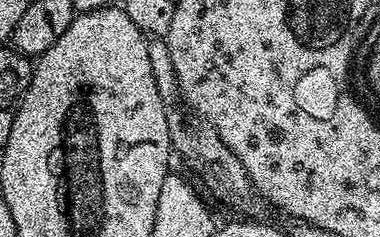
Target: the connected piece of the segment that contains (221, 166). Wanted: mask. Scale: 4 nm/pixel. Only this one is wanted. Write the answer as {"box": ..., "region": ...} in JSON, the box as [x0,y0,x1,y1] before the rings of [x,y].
{"box":[148,36,262,210],"region":[[[160,36],[149,37],[148,51],[150,52],[150,72],[154,72],[154,84],[158,84],[158,92],[166,108],[166,120],[170,128],[173,151],[179,157],[181,154],[188,161],[189,166],[200,174],[201,180],[208,185],[209,190],[222,201],[236,206],[249,206],[252,210],[258,209],[262,206],[261,199],[254,195],[248,180],[248,173],[242,168],[240,158],[234,156],[234,152],[230,152],[230,148],[220,141],[215,130],[211,128],[199,130],[196,126],[188,126],[187,120],[184,119],[185,111],[181,106],[180,89],[176,86],[174,63],[170,60],[170,48],[167,41]]]}

